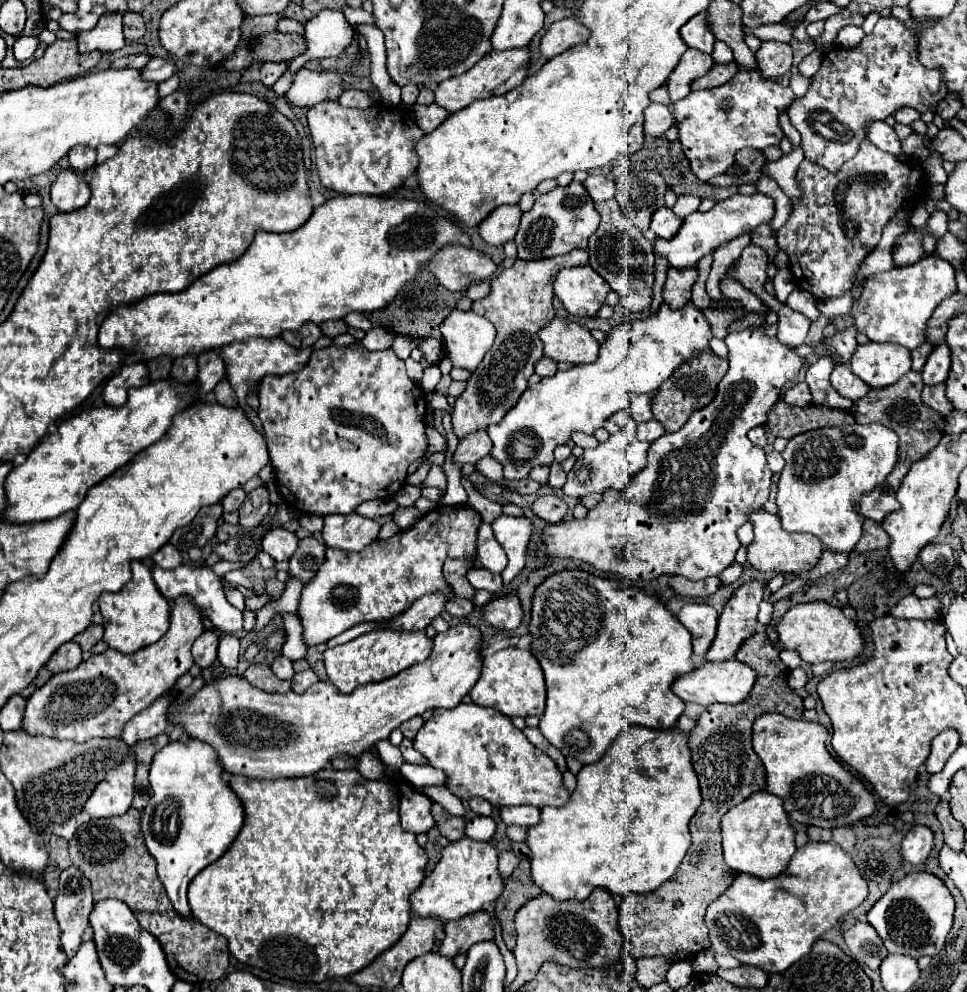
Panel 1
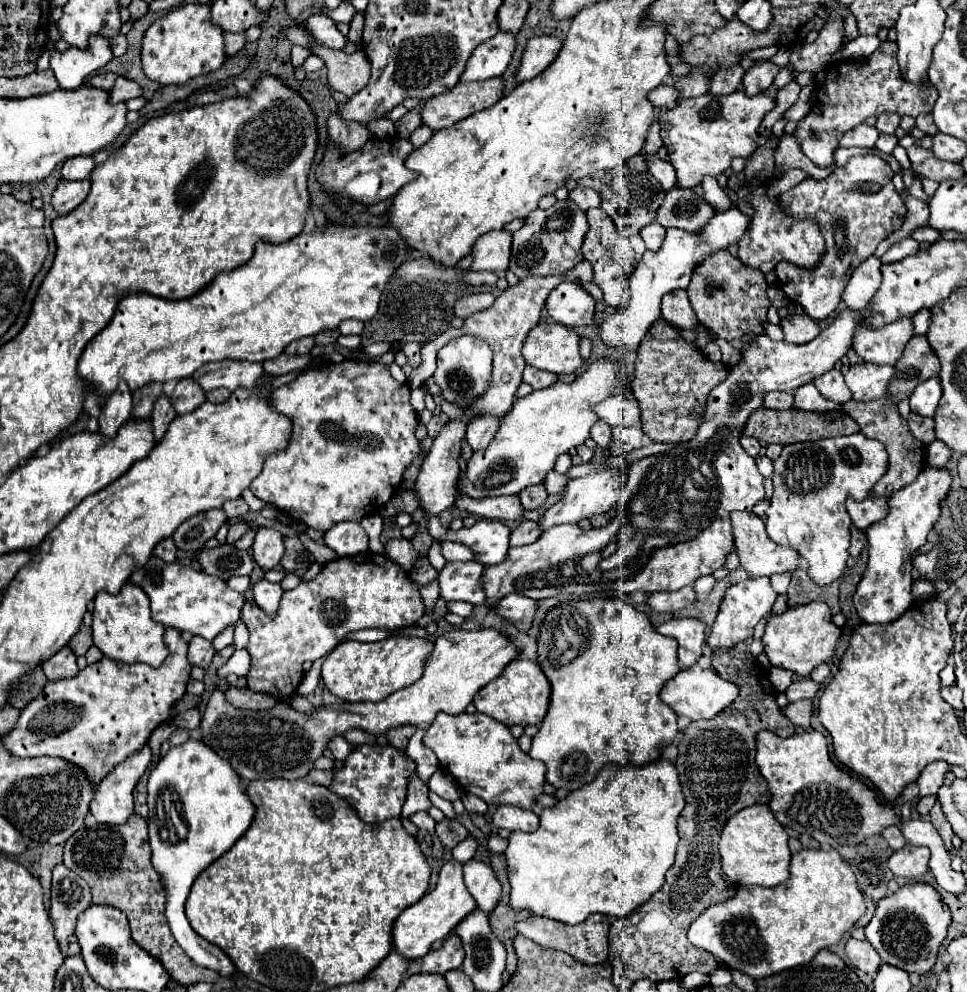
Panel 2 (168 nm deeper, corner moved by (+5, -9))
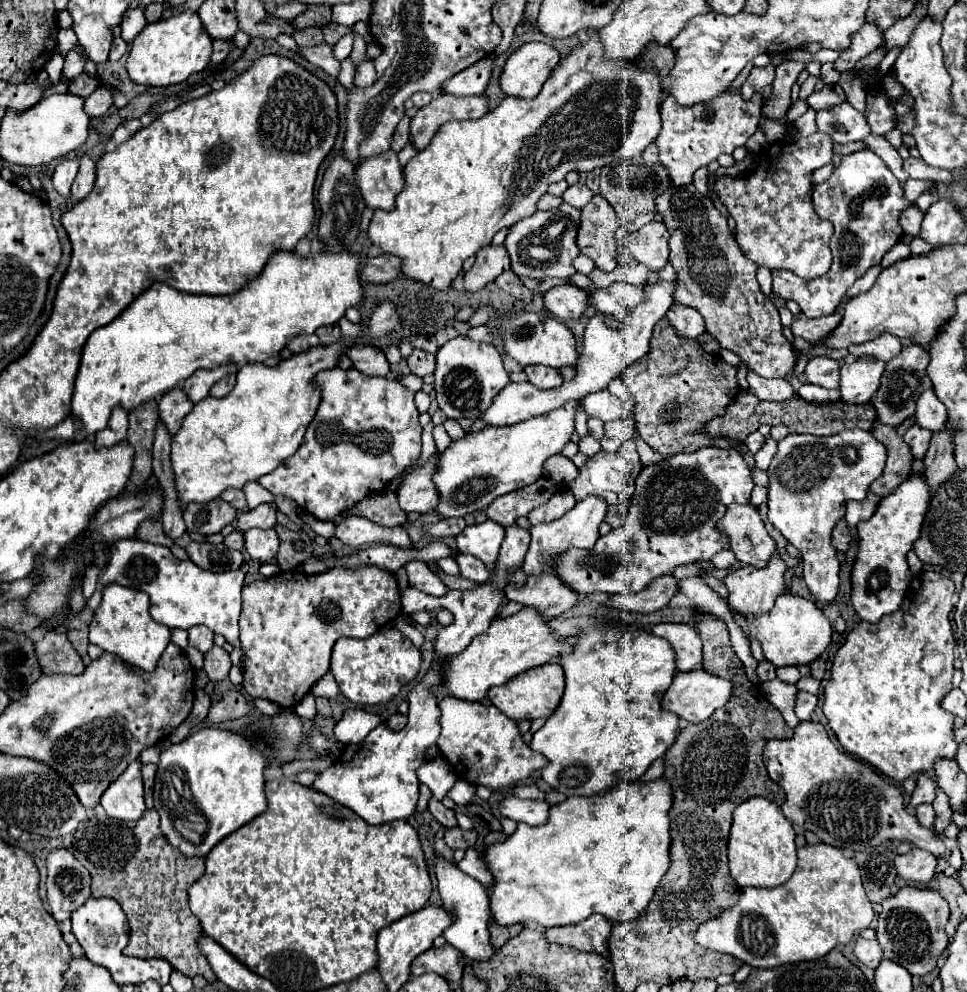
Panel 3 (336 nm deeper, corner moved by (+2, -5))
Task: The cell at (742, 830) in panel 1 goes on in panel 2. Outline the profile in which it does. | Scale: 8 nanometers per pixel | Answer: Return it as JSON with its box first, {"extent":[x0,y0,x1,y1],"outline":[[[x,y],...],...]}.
{"extent":[719,805,789,887],"outline":[[[751,805],[735,813],[721,831],[719,853],[723,873],[737,885],[775,887],[789,877],[789,847],[783,825],[773,817],[769,805]]]}

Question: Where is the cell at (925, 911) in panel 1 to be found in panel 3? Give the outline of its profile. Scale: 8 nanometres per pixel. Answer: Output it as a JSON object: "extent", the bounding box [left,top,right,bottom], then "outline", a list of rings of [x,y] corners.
{"extent":[878,887,948,975],"outline":[[[902,887],[894,897],[882,901],[882,913],[878,915],[878,943],[884,957],[900,963],[910,971],[910,975],[928,975],[934,971],[938,957],[948,945],[944,927],[948,923],[948,903],[932,889]]]}

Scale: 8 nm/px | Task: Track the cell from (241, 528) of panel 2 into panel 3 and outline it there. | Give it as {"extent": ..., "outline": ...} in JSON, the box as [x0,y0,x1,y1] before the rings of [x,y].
{"extent":[236,505,276,531],"outline":[[[258,505],[252,511],[240,513],[236,519],[236,527],[238,531],[248,531],[252,527],[262,527],[262,529],[270,529],[276,523],[276,509],[272,505]]]}

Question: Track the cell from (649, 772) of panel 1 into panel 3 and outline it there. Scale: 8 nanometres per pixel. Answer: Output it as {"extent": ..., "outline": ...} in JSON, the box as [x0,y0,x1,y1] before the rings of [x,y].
{"extent":[482,779,672,929],"outline":[[[658,779],[644,785],[622,783],[604,795],[568,797],[550,809],[550,819],[544,825],[530,827],[528,823],[518,823],[518,829],[506,841],[492,843],[482,853],[482,861],[494,877],[488,893],[494,923],[510,927],[532,921],[548,929],[580,923],[594,913],[622,923],[638,919],[670,865],[670,807],[672,789],[666,781]]]}

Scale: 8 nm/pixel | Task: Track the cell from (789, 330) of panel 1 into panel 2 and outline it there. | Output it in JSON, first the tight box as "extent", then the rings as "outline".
{"extent":[781,315,819,345],"outline":[[[789,315],[785,319],[781,319],[781,329],[785,335],[787,343],[795,343],[795,345],[803,345],[813,341],[819,335],[819,325],[817,321],[809,319],[807,315]]]}

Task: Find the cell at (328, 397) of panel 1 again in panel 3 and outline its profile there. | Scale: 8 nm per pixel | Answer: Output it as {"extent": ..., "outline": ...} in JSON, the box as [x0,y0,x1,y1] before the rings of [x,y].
{"extent":[258,369,422,521],"outline":[[[326,369],[316,375],[322,399],[318,411],[308,425],[302,447],[286,459],[272,473],[258,479],[258,483],[274,495],[286,495],[296,501],[304,511],[312,513],[320,521],[332,521],[344,509],[356,505],[370,493],[382,491],[398,473],[412,467],[422,451],[422,427],[418,423],[418,411],[414,405],[414,391],[408,391],[398,381],[386,377],[368,377],[356,369]]]}

